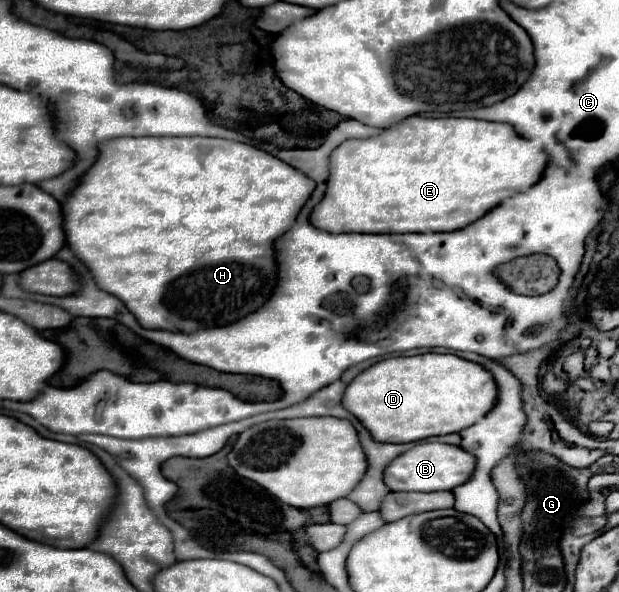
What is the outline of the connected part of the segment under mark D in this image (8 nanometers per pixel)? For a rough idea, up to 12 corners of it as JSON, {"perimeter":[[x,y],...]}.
{"perimeter":[[457,355],[389,357],[343,407],[375,441],[459,433],[497,399]]}

